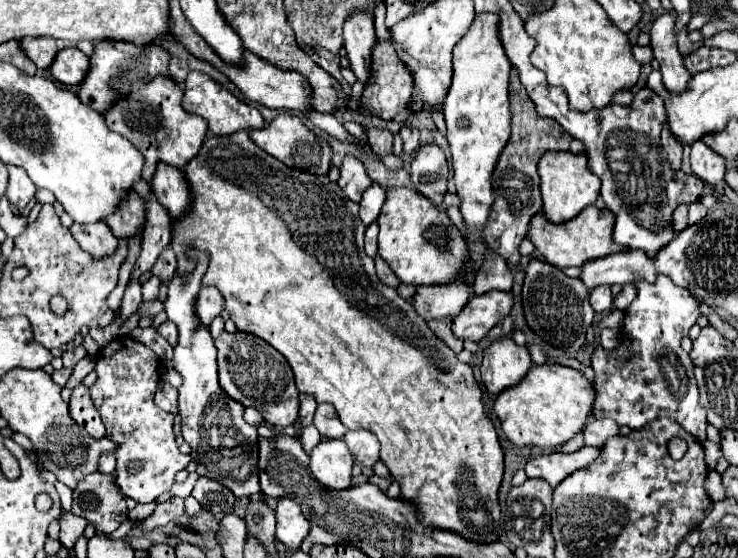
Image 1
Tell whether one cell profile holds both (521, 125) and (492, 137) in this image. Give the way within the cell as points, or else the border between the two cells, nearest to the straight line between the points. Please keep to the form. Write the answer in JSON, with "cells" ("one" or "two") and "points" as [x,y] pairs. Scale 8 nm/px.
{"cells":"two","points":[[493,192],[492,172],[495,170],[496,162],[504,146],[507,145],[511,134],[511,110],[509,109],[510,72]]}

